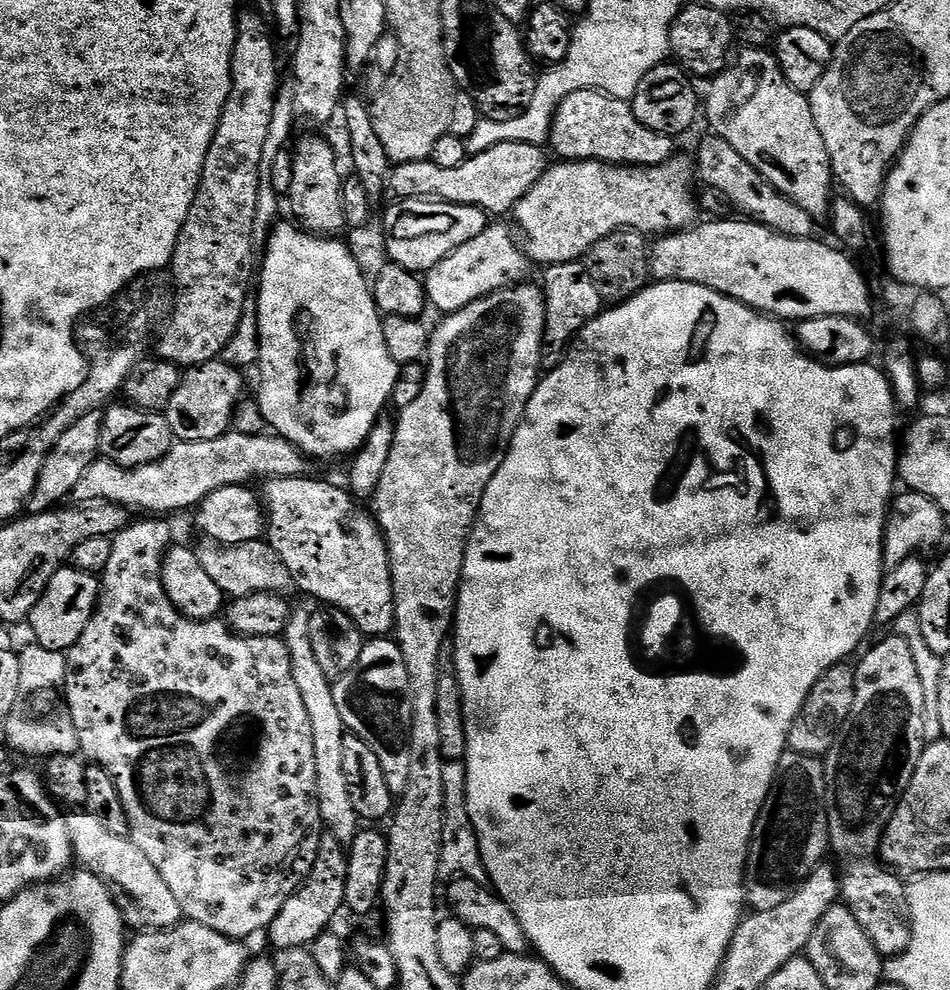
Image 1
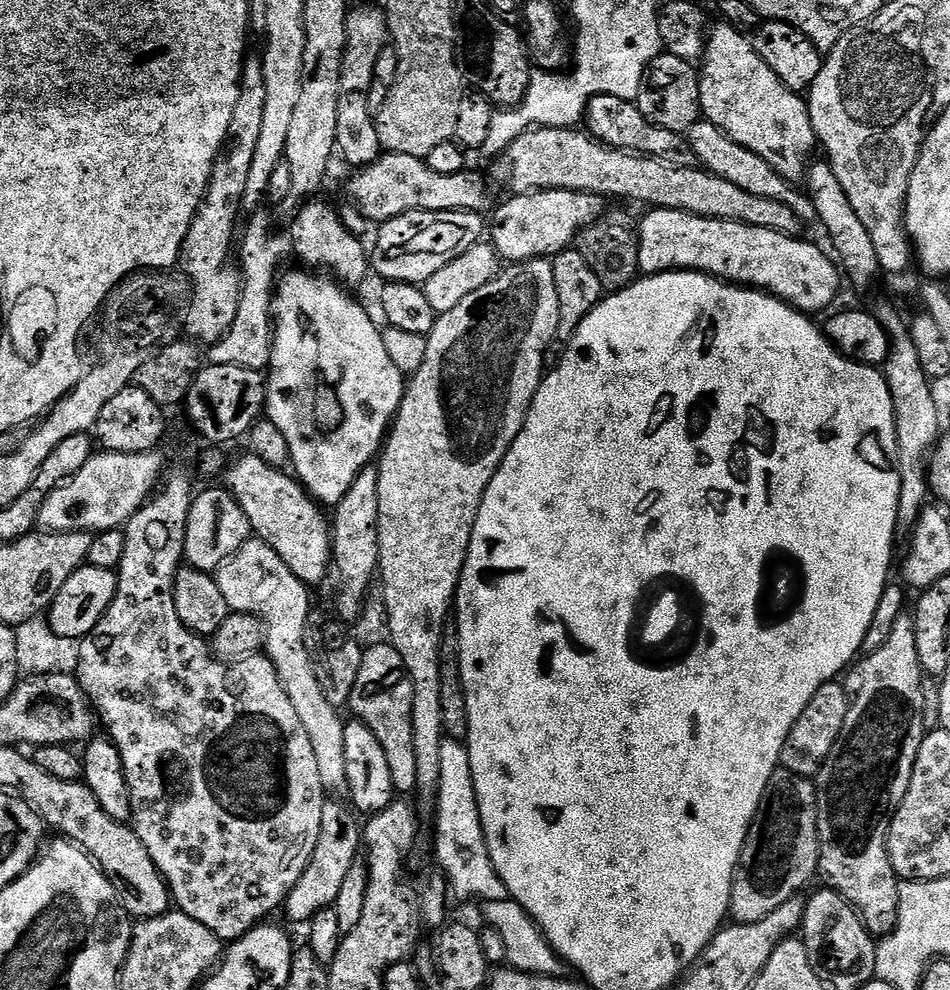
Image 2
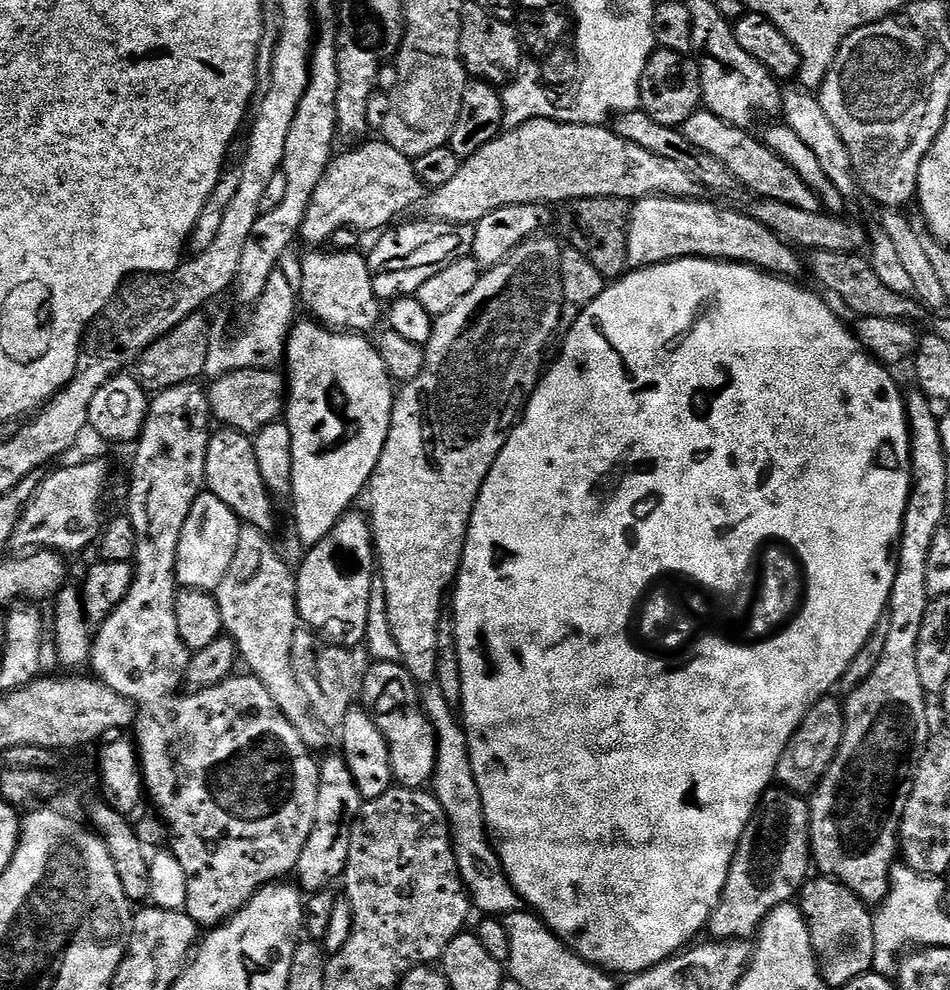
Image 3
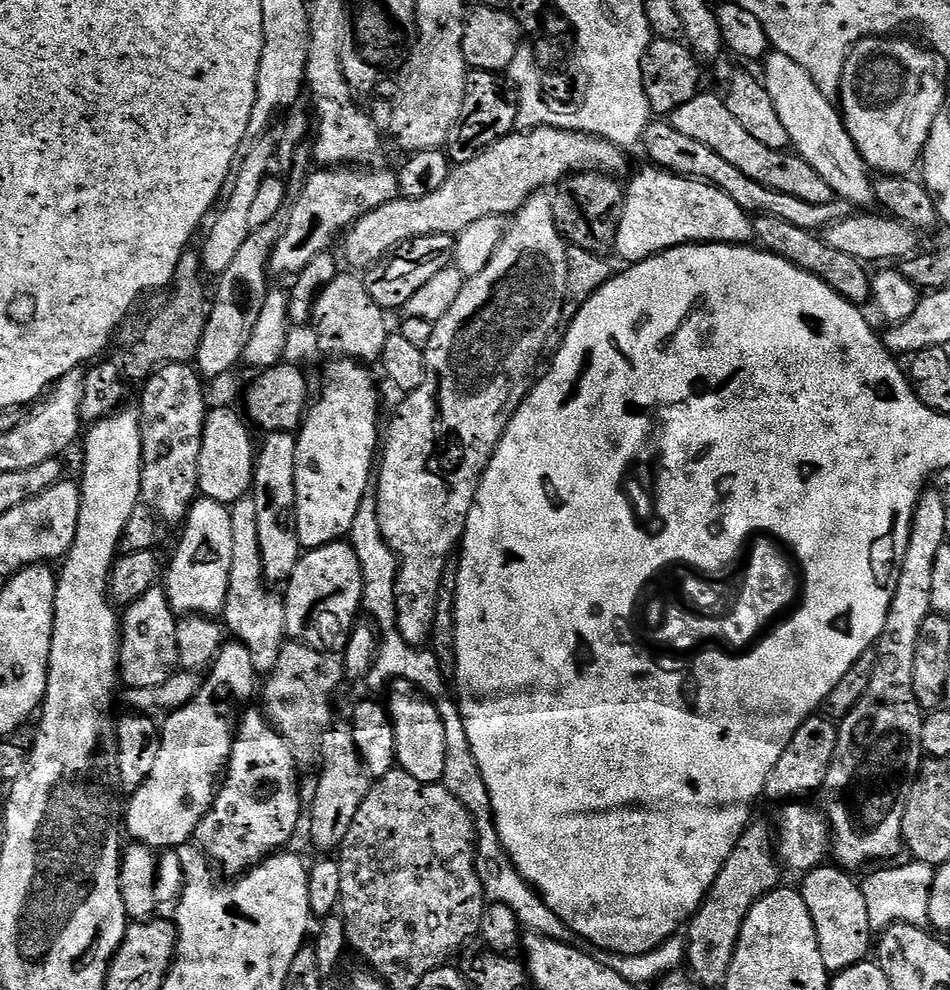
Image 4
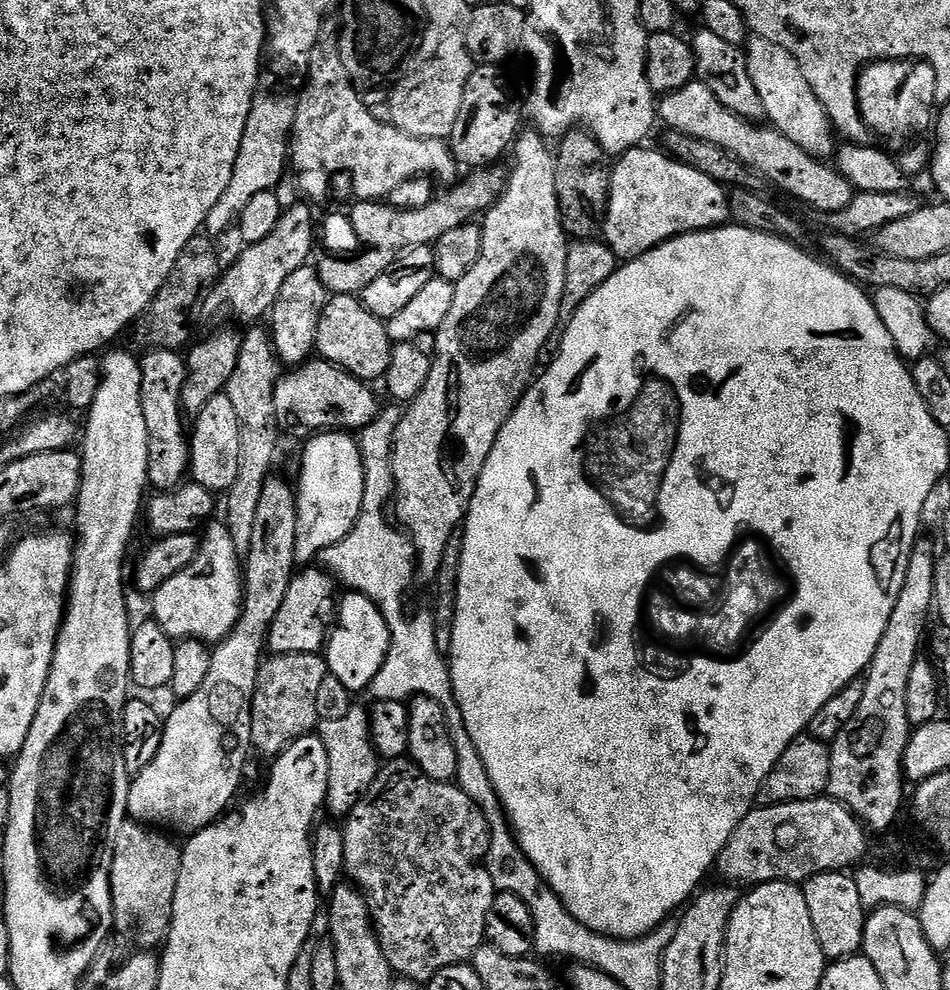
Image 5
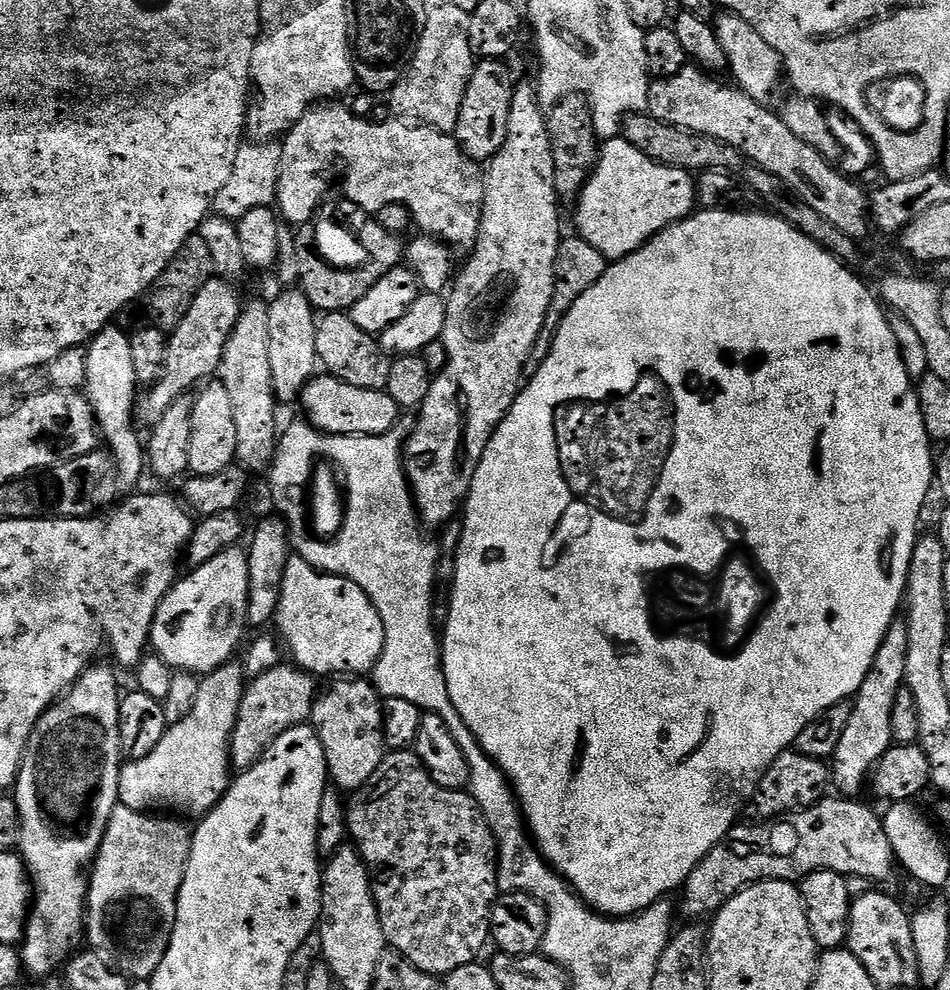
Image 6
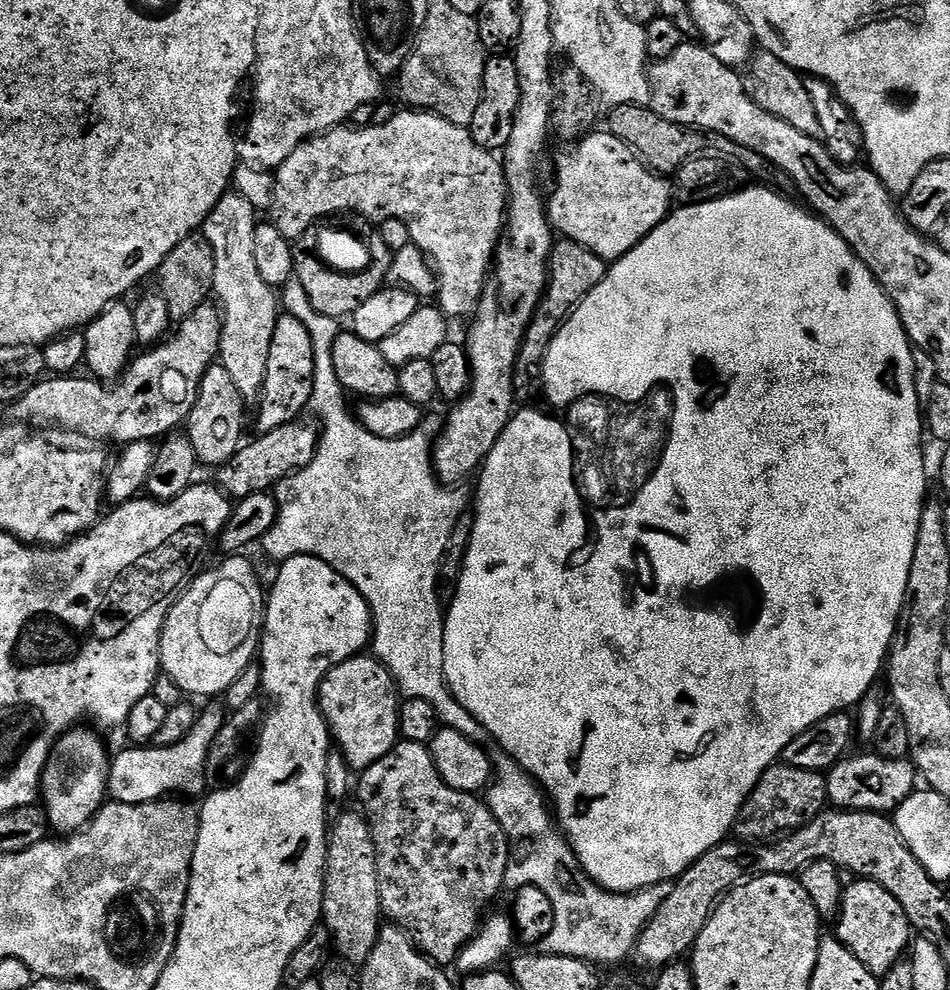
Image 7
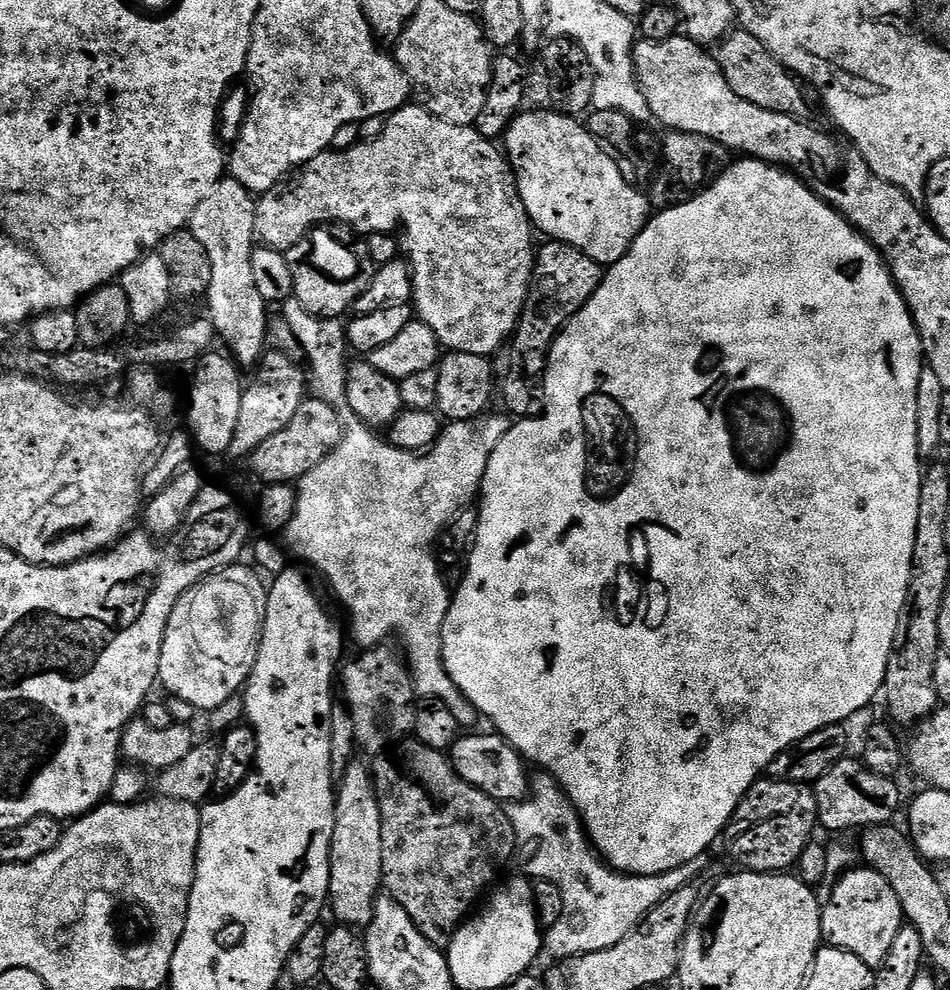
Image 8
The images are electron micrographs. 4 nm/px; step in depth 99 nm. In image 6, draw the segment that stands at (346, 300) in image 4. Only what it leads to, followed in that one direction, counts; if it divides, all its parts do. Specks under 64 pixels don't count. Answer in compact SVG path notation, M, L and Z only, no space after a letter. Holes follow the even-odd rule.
M348 312L323 313L316 328L316 354L319 363L328 367L325 368L327 375L337 376L352 386L362 386L366 390L387 389L392 360L373 333L360 330Z

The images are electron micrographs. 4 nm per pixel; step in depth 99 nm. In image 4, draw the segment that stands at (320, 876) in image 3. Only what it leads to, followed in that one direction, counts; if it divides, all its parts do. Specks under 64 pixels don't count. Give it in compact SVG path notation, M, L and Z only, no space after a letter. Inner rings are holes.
M333 723L320 740L318 751L320 751L320 777L316 780L316 793L312 796L312 844L324 851L321 853L332 854L342 846L346 834L350 834L350 822L354 822L354 814L358 814L358 806L362 806L374 780L365 770L362 758L358 754L351 723Z

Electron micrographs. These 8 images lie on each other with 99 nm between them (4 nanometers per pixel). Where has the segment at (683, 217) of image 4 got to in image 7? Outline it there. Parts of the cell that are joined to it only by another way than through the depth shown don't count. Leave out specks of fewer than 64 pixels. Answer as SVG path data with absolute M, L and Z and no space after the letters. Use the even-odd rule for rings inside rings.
M607 130L593 131L579 142L573 143L569 152L556 156L556 189L547 197L548 221L557 233L586 246L605 262L621 260L634 246L651 234L673 211L674 188L663 175L647 168L631 148Z

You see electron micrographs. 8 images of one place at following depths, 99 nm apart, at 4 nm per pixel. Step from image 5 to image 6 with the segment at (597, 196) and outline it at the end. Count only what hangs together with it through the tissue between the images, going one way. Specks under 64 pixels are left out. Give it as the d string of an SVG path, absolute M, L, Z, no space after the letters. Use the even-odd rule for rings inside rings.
M567 96L547 113L547 117L550 146L554 150L556 163L556 194L561 201L572 202L588 183L588 177L592 175L600 158L602 144L594 130L592 105L586 96Z

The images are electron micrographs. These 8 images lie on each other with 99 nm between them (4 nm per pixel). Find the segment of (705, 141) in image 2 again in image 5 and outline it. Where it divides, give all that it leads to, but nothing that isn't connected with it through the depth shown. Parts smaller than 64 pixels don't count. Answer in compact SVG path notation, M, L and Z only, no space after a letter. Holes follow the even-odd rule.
M693 82L682 86L682 90L674 90L661 95L658 100L658 120L661 125L665 124L663 126L665 129L681 132L690 138L698 138L702 142L710 142L714 146L726 150L730 155L737 156L746 165L748 171L759 176L761 181L768 183L769 180L770 183L777 184L782 191L797 196L804 204L809 204L807 206L809 209L817 212L833 212L842 210L842 206L846 206L846 202L850 202L854 191L852 183L840 175L831 163L808 156L806 150L802 150L801 146L790 142L789 138L777 132L774 127L760 128L764 126L751 120L744 120L742 117L734 115L730 110L726 110L722 106L722 102L718 102L718 98L714 98L710 86Z

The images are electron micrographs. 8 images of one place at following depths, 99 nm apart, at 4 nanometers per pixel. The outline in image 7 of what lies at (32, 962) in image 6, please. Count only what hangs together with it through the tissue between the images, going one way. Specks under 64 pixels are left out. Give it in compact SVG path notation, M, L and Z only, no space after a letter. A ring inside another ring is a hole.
M77 726L57 740L41 780L42 807L49 825L55 831L57 828L60 834L71 834L85 828L104 807L109 795L110 751L96 733L84 727Z

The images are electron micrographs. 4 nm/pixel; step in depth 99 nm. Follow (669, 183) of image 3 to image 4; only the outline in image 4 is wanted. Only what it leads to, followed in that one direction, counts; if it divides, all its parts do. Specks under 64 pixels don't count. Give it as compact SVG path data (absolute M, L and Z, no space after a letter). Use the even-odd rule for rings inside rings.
M535 128L529 132L513 131L494 146L482 150L478 158L453 167L450 178L435 194L423 198L397 198L386 206L372 210L347 229L343 263L367 270L399 244L427 236L456 237L466 226L491 216L511 217L528 199L551 189L578 172L601 172L604 176L623 177L628 168L629 153L614 142L585 132L563 128ZM549 187L549 188L548 188ZM348 236L348 237L347 237Z

